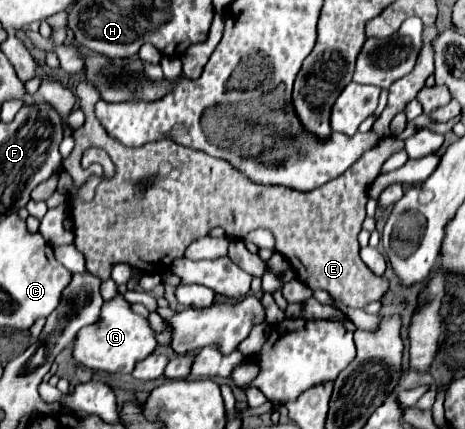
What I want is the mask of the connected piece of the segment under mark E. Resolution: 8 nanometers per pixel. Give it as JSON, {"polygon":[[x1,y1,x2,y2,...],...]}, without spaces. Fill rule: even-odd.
{"polygon":[[82,81,76,87,76,97,78,97,80,109,86,115,86,121,80,129,76,129,72,133,76,145,70,153,70,157,64,161,64,169,72,175,76,185,84,183,90,177,90,173,96,173,96,167,82,169,82,165,80,165,82,153,90,147,104,149,116,165,116,175,110,181,102,181,98,185,96,197,90,203,84,203,78,199,72,199,72,203,70,203,70,213,74,217,74,247,86,257,86,269,90,273,98,275,100,279,108,279,112,263,128,263,130,267,136,267,144,273,162,273,162,271,170,269,174,259,184,255,186,247,192,241,206,237,214,227,222,227,228,235,232,235,236,239,242,239,250,231,264,227,274,233,276,249,290,261,298,279,304,281,310,289,328,291,336,301,344,303,346,307,358,307,358,309,362,309,370,301,378,301,386,293,388,281,384,277,376,277,374,273,370,273,358,255,358,251,360,251,358,233,360,233,362,221,366,217,368,187,378,177,384,161,390,155,404,149,402,139,398,139,394,135,380,139,344,175,336,177,334,181,330,181,314,191,302,193,302,191,296,191,296,189,284,187,284,185,252,183,240,171,236,171,234,165,230,165,228,161,214,159,202,151,182,147,170,139,160,139,160,141,148,143,146,147,128,149,128,147,120,145,118,141,114,141,112,137,108,137,108,133,104,131,104,127,98,123,98,119,94,115,94,103,100,101,100,91,96,91,96,87,92,83],[148,179,152,179,152,183,148,183,144,189,140,189,140,183,148,181]]}

